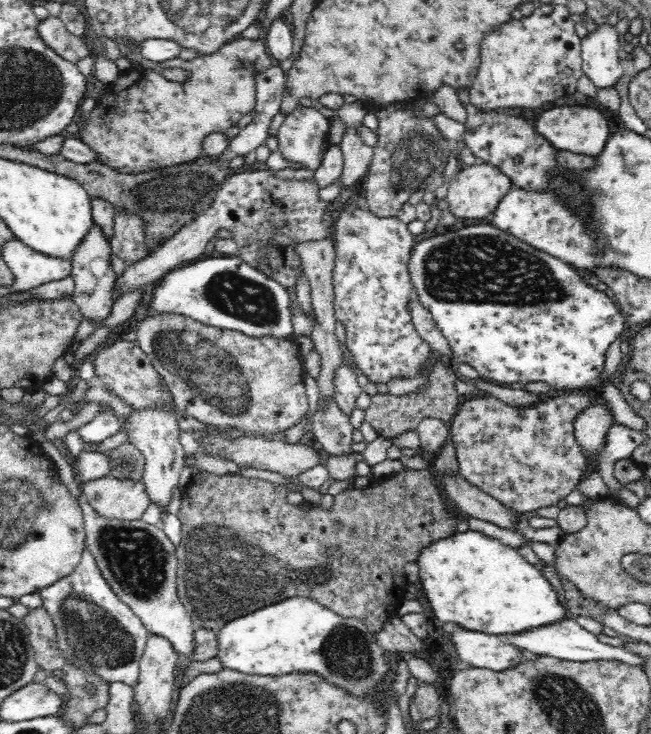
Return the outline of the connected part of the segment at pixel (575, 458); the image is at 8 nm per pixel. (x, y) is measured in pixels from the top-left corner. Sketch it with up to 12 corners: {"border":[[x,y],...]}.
{"border":[[597,391],[512,407],[466,398],[461,476],[518,514],[593,467],[574,421]]}

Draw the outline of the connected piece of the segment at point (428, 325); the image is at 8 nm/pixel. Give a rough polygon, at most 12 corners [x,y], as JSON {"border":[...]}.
{"border":[[415,292],[409,313],[418,334],[440,355],[452,357],[449,342]]}

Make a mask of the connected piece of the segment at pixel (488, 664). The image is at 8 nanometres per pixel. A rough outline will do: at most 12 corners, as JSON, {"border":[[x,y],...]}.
{"border":[[443,627],[456,657],[502,672],[524,662],[499,635]]}

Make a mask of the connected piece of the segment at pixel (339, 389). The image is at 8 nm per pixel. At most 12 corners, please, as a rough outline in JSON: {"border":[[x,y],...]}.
{"border":[[348,357],[335,370],[333,399],[344,415],[363,393]]}

